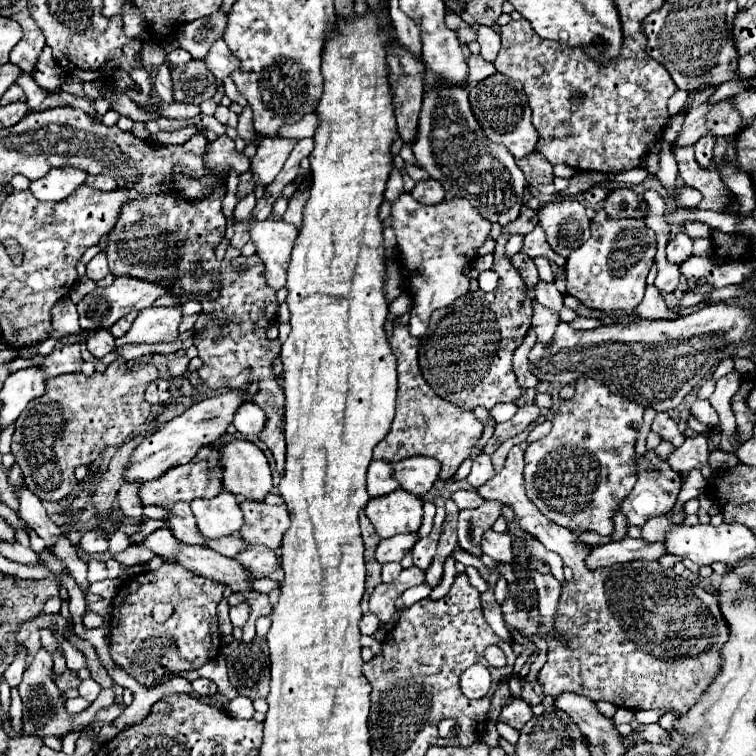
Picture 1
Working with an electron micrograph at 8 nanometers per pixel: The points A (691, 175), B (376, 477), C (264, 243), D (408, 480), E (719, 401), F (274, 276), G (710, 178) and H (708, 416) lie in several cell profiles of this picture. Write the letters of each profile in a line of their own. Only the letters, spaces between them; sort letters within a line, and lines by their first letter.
A G
B
C F
D
E
H

